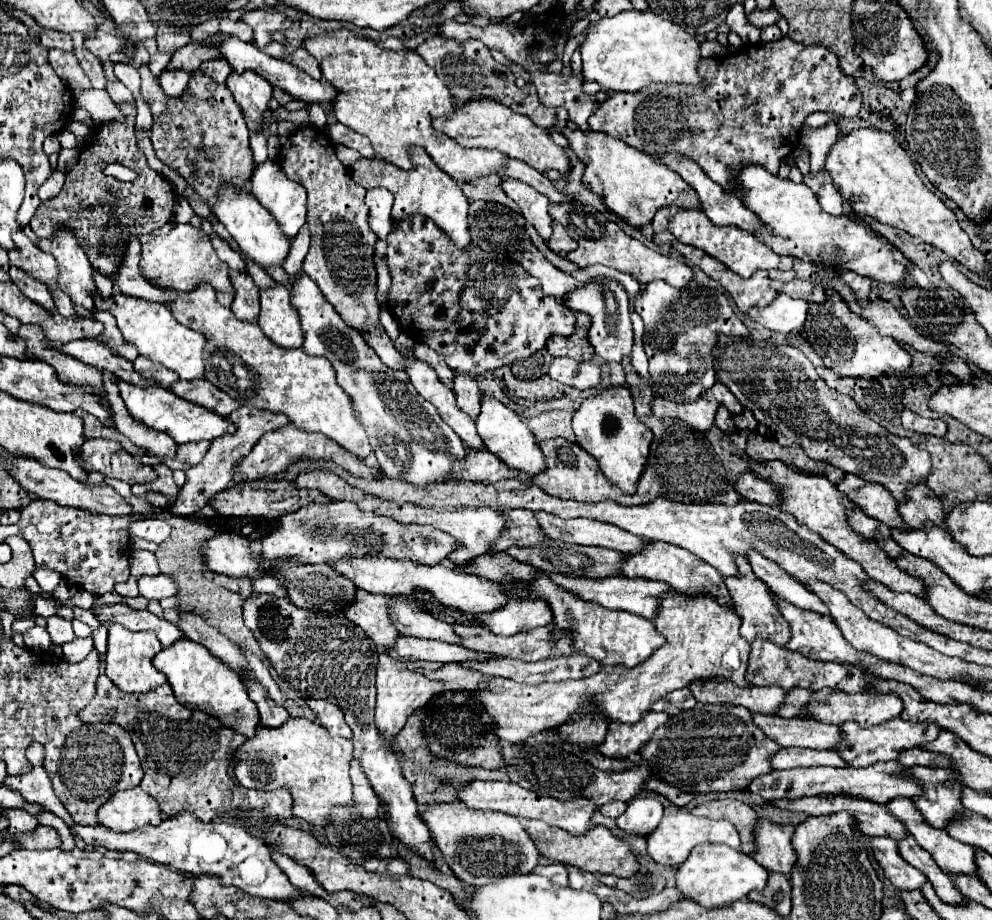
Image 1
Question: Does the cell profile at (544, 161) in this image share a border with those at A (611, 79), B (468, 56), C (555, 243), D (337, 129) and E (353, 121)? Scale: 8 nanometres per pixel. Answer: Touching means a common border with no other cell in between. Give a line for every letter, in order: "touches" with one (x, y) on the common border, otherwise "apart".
A: apart
B: touches (507, 107)
C: apart
D: apart
E: touches (457, 141)

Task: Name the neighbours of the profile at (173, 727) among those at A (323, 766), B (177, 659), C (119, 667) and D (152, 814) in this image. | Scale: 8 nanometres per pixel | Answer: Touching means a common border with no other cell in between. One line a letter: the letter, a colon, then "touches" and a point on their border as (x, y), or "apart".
A: touches (256, 789)
B: touches (203, 711)
C: touches (126, 691)
D: touches (151, 797)

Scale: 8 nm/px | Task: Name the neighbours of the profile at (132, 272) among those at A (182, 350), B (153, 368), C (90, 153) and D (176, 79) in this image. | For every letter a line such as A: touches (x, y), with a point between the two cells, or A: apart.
A: touches (141, 297)
B: apart
C: touches (124, 252)
D: apart

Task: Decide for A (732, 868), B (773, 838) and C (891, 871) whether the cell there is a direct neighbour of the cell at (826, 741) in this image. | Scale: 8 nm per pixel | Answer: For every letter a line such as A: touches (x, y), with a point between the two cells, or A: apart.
A: apart
B: apart
C: apart

